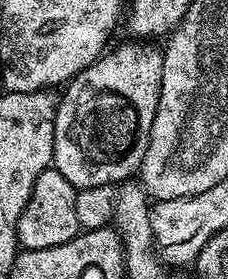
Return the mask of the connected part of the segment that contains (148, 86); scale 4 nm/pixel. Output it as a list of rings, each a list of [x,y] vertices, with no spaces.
[[[131,42],[135,44],[123,44],[116,52],[112,50],[104,51],[95,63],[89,65],[85,70],[81,70],[71,81],[62,89],[63,97],[58,97],[55,105],[55,133],[53,134],[53,167],[65,174],[69,183],[80,190],[87,187],[105,187],[107,185],[118,186],[125,180],[130,180],[136,175],[145,158],[145,150],[149,146],[149,134],[153,126],[153,118],[157,114],[157,106],[161,98],[161,78],[163,77],[163,54],[162,47],[154,48],[151,42]]]

